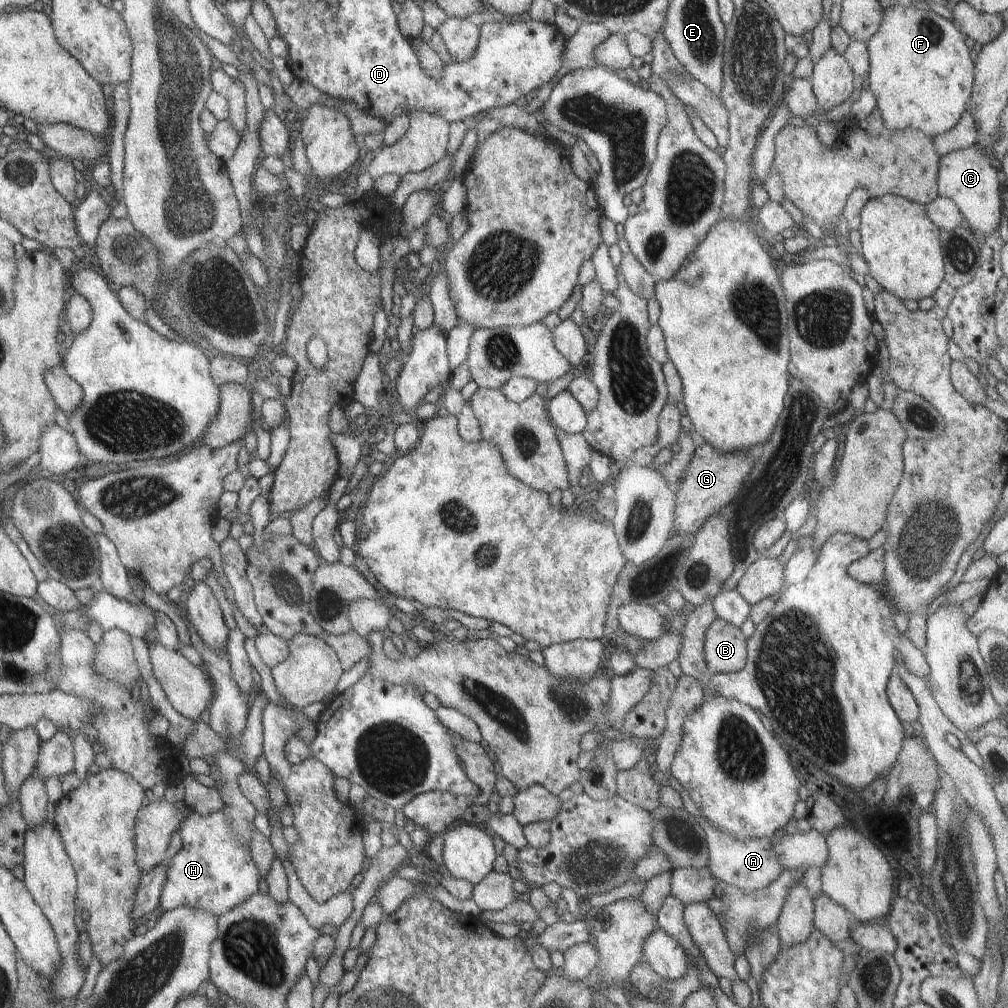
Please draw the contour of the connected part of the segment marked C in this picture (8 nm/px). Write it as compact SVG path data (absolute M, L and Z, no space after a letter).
M975 145L940 156L937 172L937 193L952 199L967 224L980 238L998 231L1001 216L1001 186L998 170L991 165L985 150Z

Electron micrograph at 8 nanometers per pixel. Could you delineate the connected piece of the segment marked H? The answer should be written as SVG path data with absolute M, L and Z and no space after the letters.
M222 811L202 818L194 812L179 828L182 848L173 857L166 859L167 879L162 887L160 904L165 911L179 906L191 906L208 911L217 918L237 904L259 893L258 887L263 872L259 872L252 860L250 847L241 847L225 821Z

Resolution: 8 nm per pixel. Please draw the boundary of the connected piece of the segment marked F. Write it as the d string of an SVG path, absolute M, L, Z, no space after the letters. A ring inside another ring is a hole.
M890 5L883 8L883 17L876 34L868 41L868 86L877 100L884 126L891 131L913 128L935 137L956 126L961 114L970 106L975 81L975 65L962 33L946 18L918 6Z

